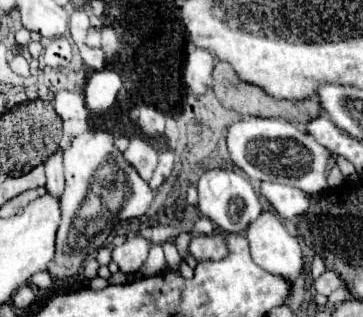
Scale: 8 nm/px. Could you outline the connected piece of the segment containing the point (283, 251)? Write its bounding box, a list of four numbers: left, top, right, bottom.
[246,212,302,280]

